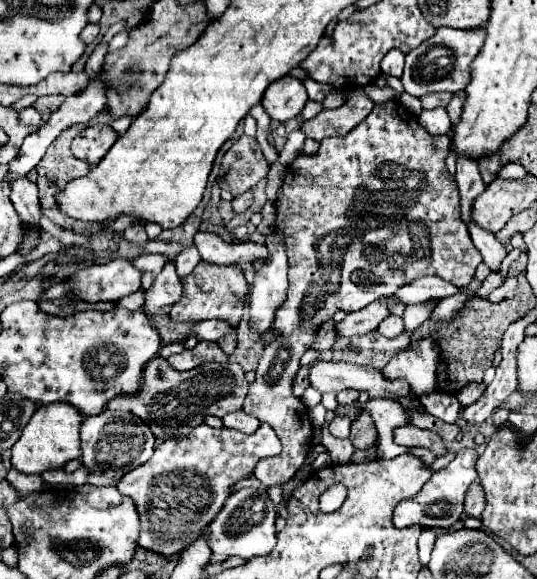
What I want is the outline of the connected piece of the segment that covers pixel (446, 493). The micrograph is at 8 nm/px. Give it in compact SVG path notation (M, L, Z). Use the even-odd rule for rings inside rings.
M461 449L457 457L441 471L435 471L431 479L423 485L419 495L415 499L403 501L395 507L393 523L395 527L409 527L409 525L421 525L421 527L453 527L463 513L463 499L469 491L469 485L477 479L475 463L479 459L479 453L475 449Z

